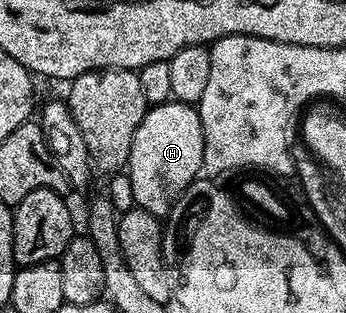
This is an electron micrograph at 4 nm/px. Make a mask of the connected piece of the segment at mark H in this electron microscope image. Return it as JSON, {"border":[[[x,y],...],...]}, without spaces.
{"border":[[[174,99],[152,105],[146,111],[143,122],[139,122],[135,138],[131,138],[127,175],[131,191],[135,194],[136,207],[158,218],[168,217],[170,208],[180,198],[181,192],[202,175],[202,162],[203,126],[196,107]]]}

